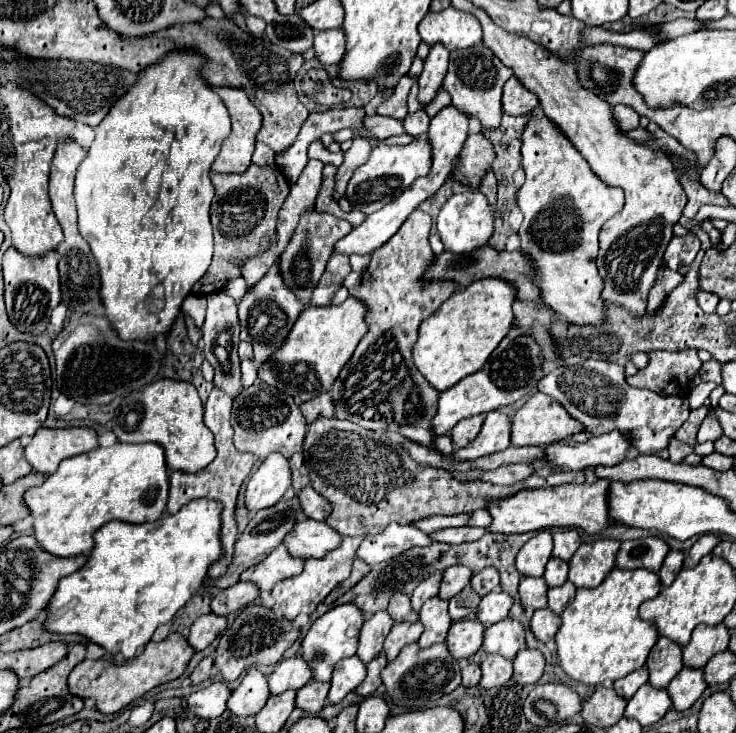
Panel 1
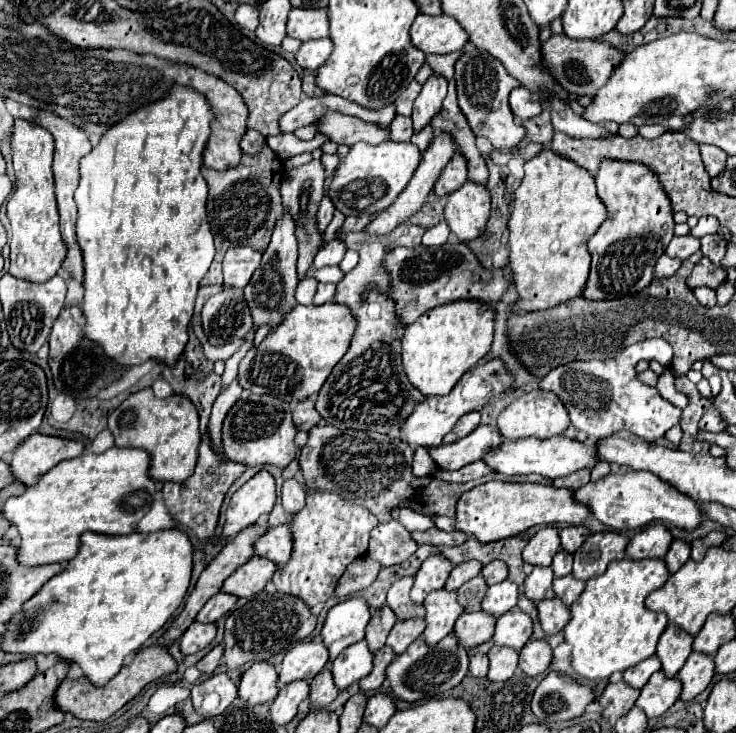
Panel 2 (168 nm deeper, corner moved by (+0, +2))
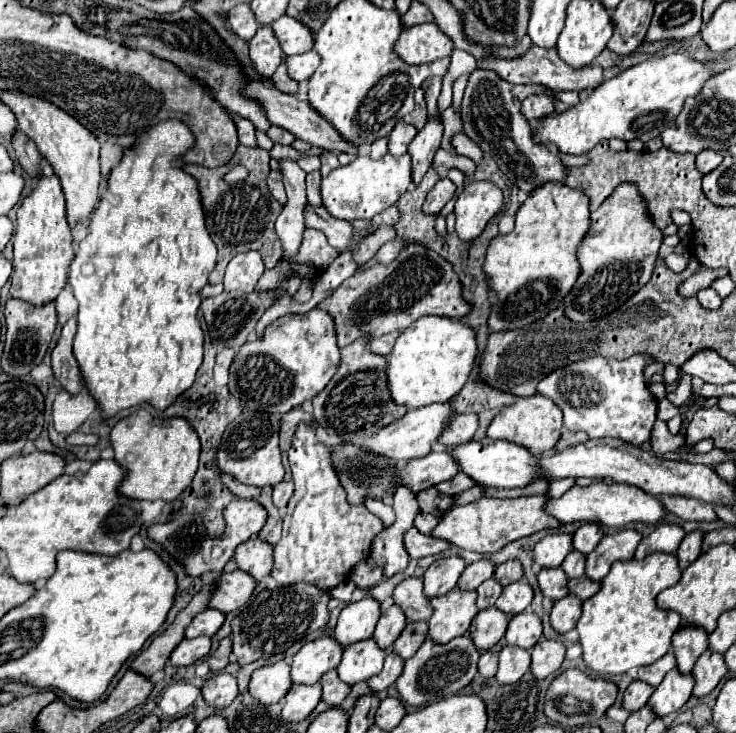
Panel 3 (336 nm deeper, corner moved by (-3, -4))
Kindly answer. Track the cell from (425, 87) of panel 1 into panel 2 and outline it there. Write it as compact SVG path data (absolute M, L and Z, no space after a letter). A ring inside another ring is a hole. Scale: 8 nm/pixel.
M431 74L429 80L423 84L421 94L413 104L413 128L419 132L429 120L441 110L441 102L447 94L447 78L441 74Z

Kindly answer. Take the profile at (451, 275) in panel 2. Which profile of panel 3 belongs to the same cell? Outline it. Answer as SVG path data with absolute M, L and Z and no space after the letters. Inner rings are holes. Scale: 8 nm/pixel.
M408 244L394 258L392 264L374 264L366 270L356 270L330 298L318 308L326 310L334 318L338 346L344 348L362 336L370 336L374 354L388 356L402 330L422 316L462 318L470 312L470 306L462 300L460 282L448 260L430 252L424 246Z

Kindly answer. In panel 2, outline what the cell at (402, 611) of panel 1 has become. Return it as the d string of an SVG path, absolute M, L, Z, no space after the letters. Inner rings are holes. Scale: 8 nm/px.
M399 578L393 582L393 586L387 592L387 606L395 612L397 620L407 620L407 618L419 618L425 614L421 604L411 602L409 590L413 586L413 578Z

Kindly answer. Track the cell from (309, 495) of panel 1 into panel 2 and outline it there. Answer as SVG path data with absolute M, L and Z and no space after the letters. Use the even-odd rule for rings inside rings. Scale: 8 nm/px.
M291 478L291 480L285 480L283 484L283 490L281 490L281 502L283 502L283 508L289 512L289 514L295 514L303 508L303 502L307 498L307 488L305 484L301 484L299 480Z

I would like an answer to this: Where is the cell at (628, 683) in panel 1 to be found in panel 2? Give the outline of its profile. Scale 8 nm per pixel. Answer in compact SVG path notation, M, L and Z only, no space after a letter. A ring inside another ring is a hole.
M651 656L651 658L639 662L637 666L625 670L625 672L623 672L623 680L625 680L629 686L633 686L633 688L641 688L641 686L645 686L645 682L651 678L651 674L657 672L657 670L661 670L661 662L659 662L657 656Z

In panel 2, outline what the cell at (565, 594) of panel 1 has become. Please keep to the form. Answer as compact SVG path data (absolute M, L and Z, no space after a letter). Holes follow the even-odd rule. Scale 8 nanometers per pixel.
M571 574L553 580L553 592L561 602L565 602L565 606L571 606L579 598L583 588L585 588L585 582L575 580Z

